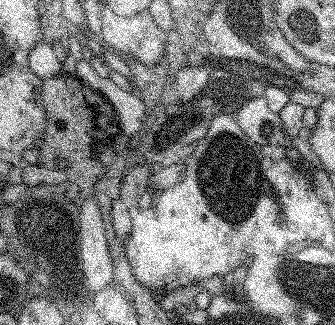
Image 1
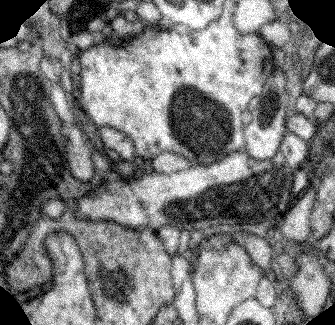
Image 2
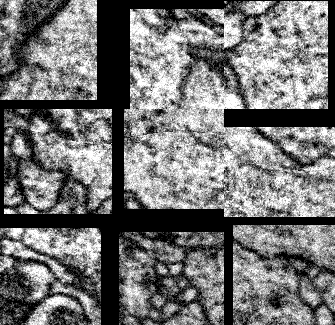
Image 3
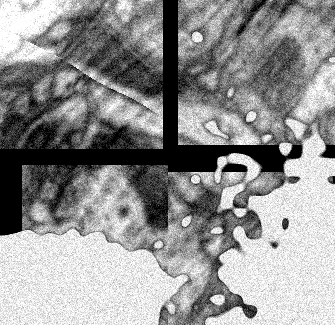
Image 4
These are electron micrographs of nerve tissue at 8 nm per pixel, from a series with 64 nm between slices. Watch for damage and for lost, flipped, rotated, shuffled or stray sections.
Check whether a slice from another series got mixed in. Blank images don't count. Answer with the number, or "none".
3

